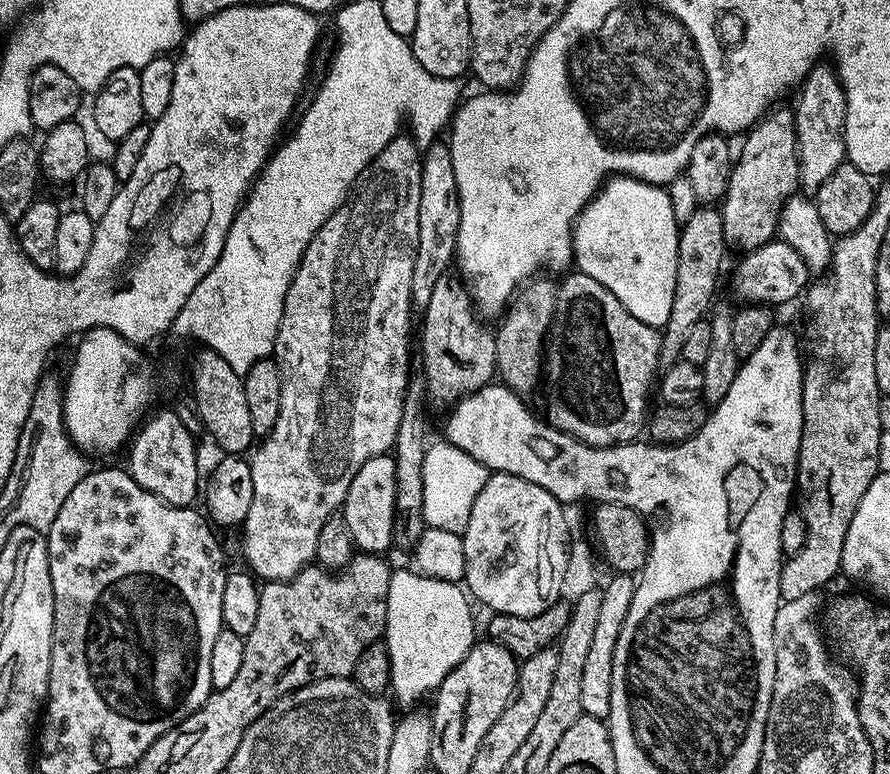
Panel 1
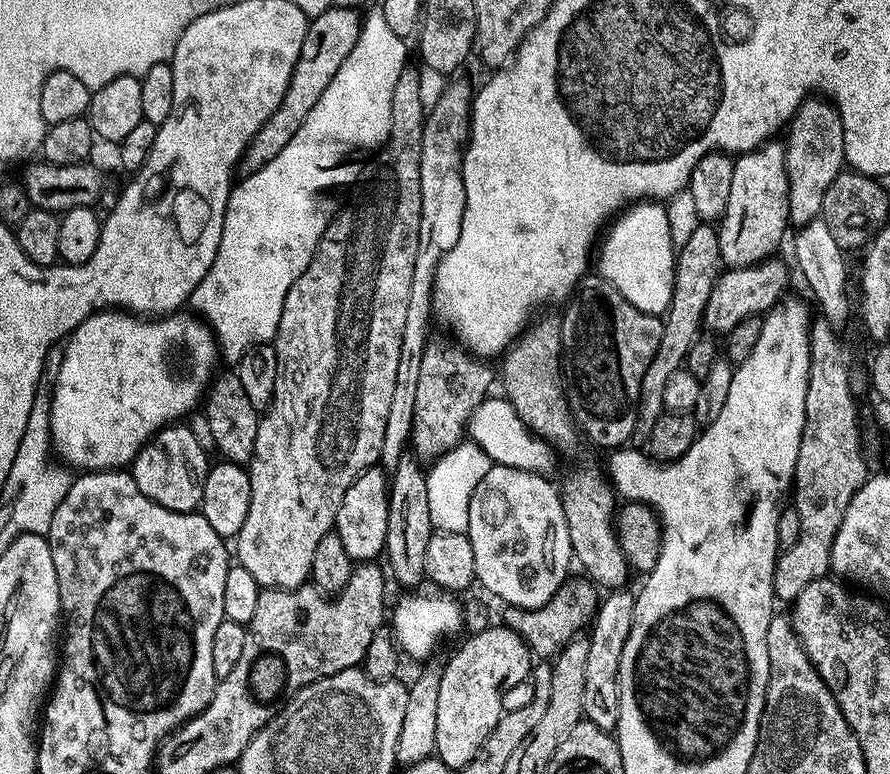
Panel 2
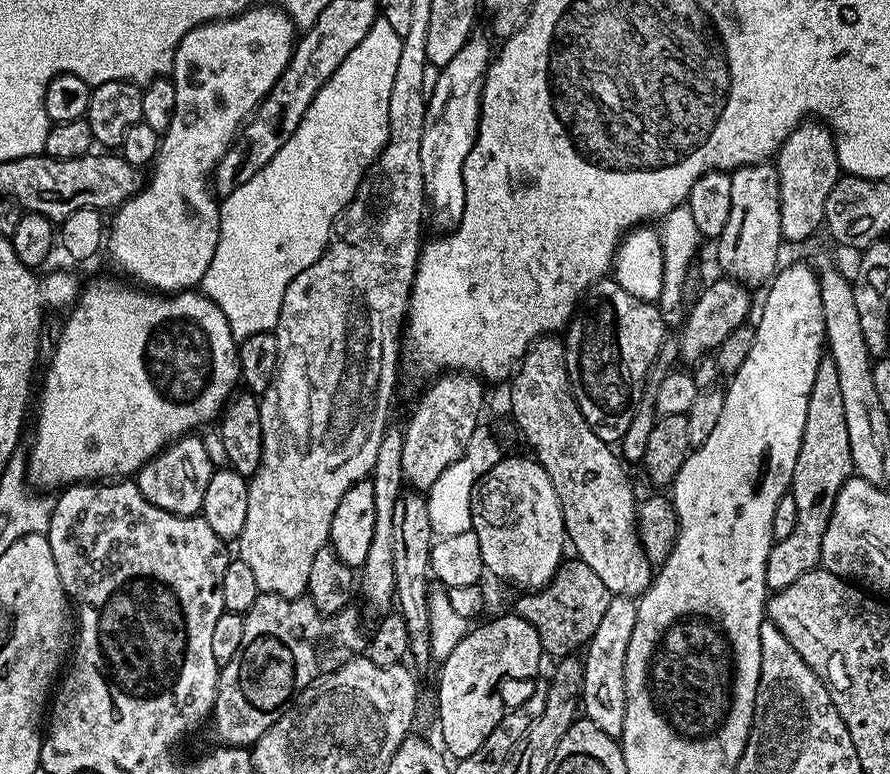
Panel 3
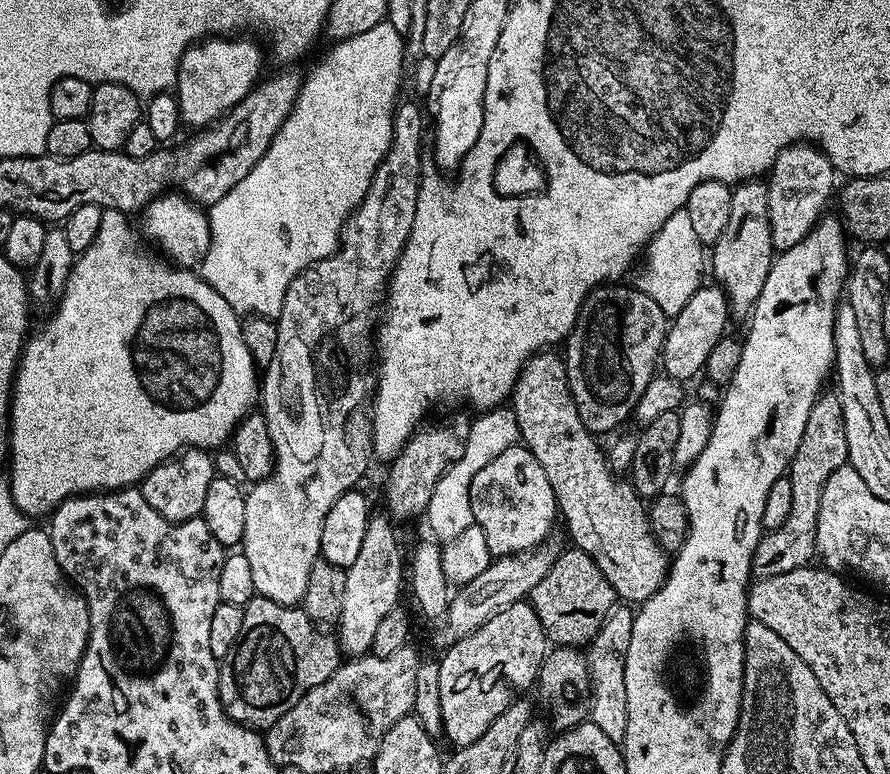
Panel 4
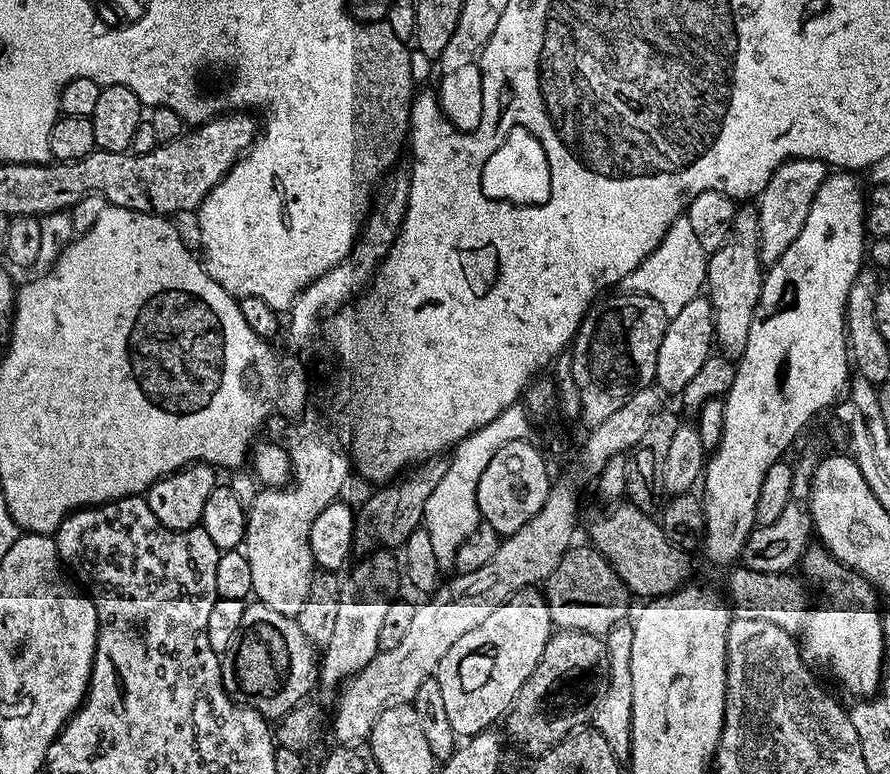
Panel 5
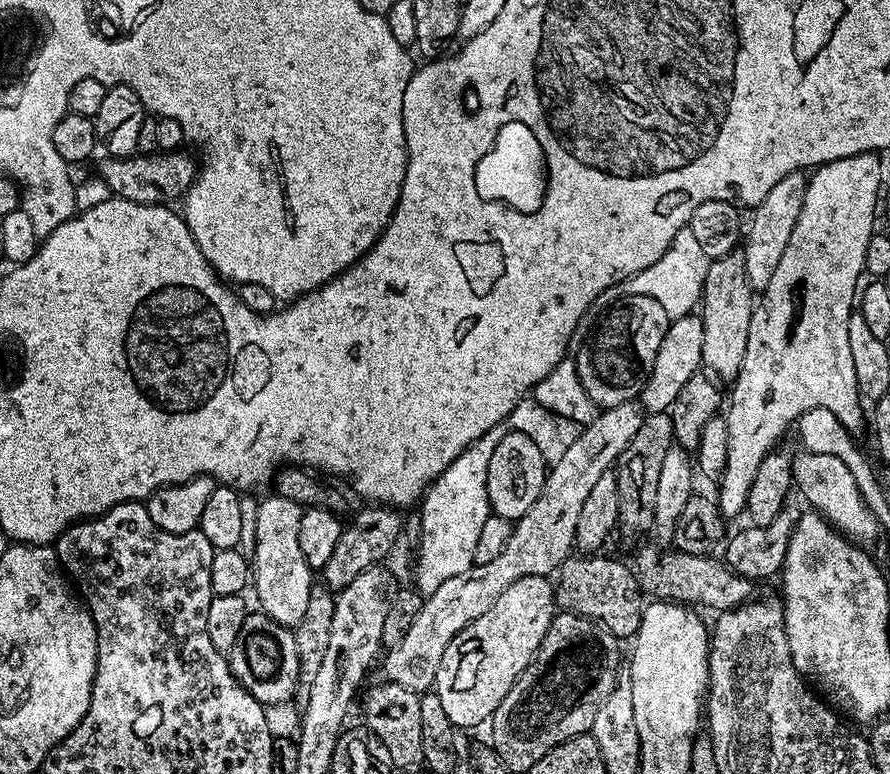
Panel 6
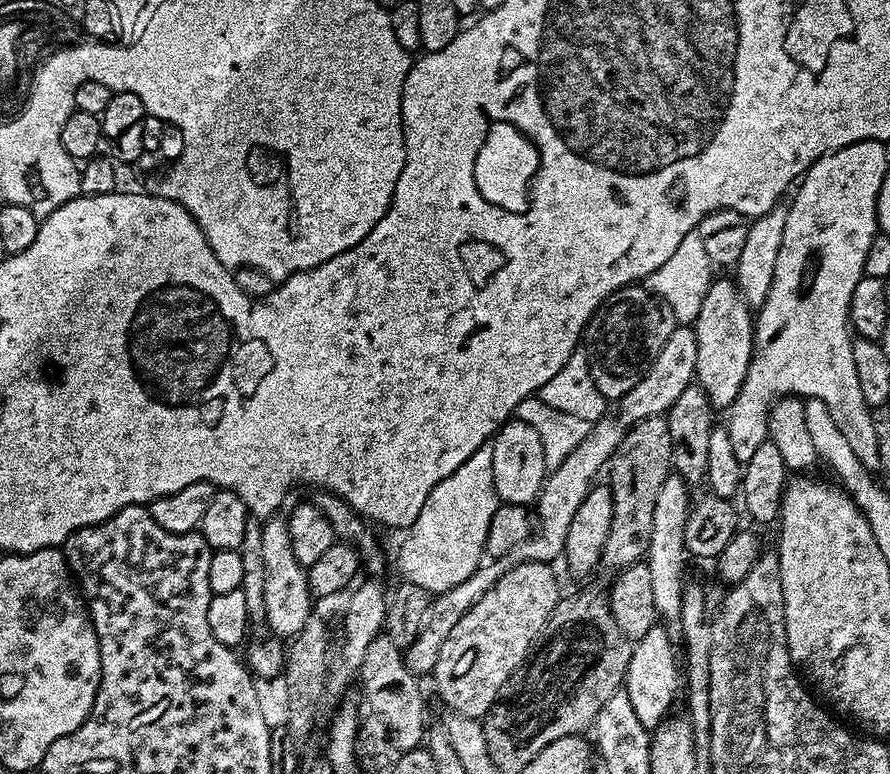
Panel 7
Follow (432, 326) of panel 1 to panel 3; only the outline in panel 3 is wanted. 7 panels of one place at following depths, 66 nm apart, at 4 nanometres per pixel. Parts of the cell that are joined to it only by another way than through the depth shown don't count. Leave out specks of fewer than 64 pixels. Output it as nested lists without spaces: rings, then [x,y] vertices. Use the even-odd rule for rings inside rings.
[[[448,370],[433,380],[436,381],[421,394],[412,417],[403,425],[402,474],[416,490],[432,488],[434,482],[442,478],[442,470],[466,454],[466,446],[470,446],[470,438],[474,438],[477,428],[481,427],[480,415],[484,412],[486,384],[479,376]]]

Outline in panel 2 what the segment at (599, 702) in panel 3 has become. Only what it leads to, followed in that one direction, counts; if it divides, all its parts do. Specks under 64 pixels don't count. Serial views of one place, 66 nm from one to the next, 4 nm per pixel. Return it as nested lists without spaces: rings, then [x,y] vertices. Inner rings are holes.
[[[627,587],[618,588],[607,593],[599,601],[596,615],[592,617],[590,631],[587,633],[590,642],[588,661],[586,662],[586,698],[584,699],[584,719],[589,720],[604,732],[615,733],[618,726],[618,666],[622,662],[622,646],[630,638],[630,626],[634,626],[634,606],[636,592]]]

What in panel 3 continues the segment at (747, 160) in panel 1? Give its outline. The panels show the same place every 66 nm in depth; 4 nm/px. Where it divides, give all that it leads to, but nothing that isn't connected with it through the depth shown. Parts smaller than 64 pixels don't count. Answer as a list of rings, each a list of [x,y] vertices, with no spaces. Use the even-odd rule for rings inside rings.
[[[775,163],[747,164],[731,173],[730,219],[726,230],[715,241],[716,260],[725,277],[738,284],[767,285],[778,271],[780,244],[782,245],[782,218],[778,202],[778,174]]]

